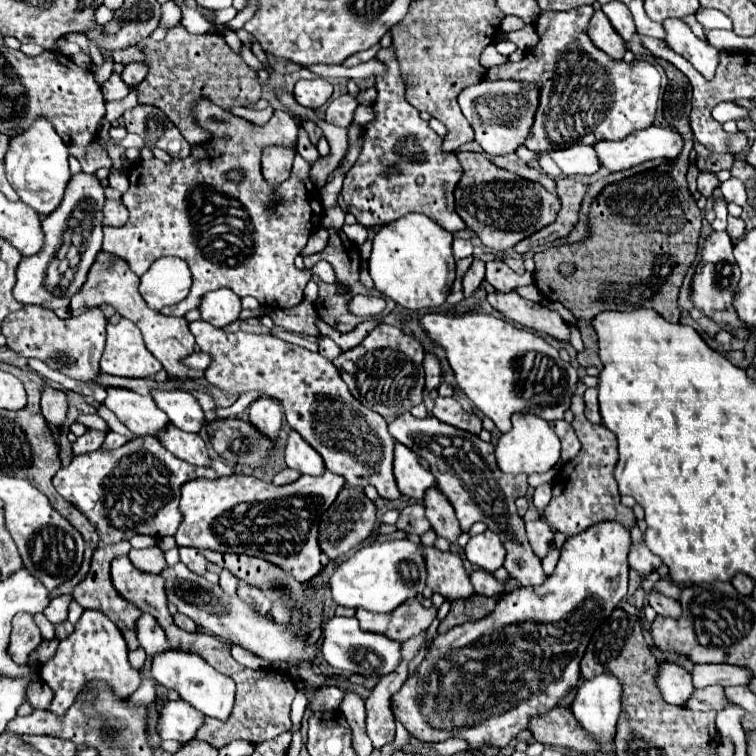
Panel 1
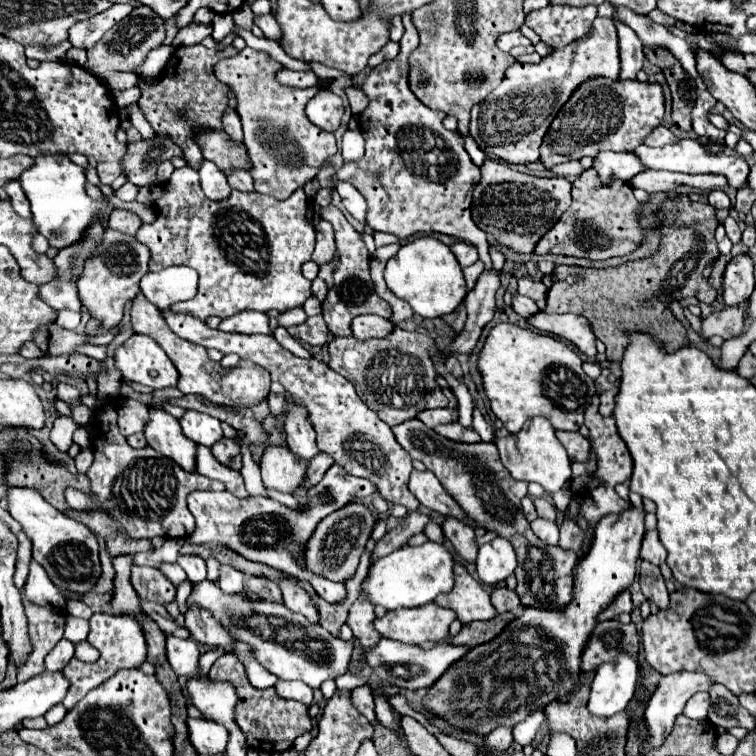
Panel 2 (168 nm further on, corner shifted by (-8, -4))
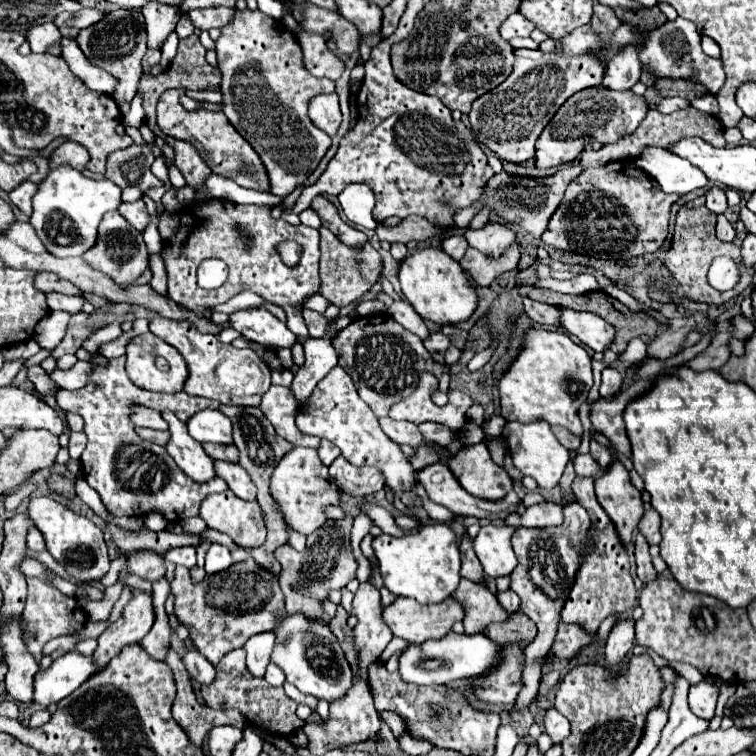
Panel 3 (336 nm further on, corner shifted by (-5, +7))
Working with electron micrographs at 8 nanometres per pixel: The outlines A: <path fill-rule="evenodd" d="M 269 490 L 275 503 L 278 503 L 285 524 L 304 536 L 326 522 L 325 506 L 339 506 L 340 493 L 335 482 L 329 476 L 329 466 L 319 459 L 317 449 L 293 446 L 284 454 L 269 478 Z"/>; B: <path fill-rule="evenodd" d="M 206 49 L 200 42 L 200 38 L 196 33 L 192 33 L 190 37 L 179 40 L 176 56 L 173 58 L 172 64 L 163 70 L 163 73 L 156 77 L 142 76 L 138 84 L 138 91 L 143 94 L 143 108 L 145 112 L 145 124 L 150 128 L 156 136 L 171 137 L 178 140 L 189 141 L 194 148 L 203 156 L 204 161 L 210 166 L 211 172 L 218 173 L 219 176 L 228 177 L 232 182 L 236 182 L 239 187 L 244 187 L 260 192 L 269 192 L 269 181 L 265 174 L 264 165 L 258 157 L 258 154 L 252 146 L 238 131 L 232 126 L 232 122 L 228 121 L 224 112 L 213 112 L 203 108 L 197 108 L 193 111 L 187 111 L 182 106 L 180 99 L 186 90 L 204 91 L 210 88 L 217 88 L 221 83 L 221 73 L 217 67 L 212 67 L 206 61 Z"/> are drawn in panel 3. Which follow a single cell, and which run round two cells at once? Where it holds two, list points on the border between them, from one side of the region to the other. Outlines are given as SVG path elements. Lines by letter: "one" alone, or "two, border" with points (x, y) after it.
A: one
B: two, border (185, 90), (182, 87), (170, 87), (157, 101), (156, 121), (163, 135)

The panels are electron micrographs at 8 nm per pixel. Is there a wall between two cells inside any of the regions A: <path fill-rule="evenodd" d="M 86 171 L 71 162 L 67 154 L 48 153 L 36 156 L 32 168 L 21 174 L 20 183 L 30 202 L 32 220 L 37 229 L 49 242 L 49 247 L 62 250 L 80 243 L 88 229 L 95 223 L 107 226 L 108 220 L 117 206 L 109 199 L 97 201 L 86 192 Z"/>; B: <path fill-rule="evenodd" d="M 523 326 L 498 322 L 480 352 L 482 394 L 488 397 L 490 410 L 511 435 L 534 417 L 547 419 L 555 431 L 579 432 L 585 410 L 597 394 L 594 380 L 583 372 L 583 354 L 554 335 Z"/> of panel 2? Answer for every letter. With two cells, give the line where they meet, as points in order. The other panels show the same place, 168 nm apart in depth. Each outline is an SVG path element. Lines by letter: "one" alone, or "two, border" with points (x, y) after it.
A: one
B: one

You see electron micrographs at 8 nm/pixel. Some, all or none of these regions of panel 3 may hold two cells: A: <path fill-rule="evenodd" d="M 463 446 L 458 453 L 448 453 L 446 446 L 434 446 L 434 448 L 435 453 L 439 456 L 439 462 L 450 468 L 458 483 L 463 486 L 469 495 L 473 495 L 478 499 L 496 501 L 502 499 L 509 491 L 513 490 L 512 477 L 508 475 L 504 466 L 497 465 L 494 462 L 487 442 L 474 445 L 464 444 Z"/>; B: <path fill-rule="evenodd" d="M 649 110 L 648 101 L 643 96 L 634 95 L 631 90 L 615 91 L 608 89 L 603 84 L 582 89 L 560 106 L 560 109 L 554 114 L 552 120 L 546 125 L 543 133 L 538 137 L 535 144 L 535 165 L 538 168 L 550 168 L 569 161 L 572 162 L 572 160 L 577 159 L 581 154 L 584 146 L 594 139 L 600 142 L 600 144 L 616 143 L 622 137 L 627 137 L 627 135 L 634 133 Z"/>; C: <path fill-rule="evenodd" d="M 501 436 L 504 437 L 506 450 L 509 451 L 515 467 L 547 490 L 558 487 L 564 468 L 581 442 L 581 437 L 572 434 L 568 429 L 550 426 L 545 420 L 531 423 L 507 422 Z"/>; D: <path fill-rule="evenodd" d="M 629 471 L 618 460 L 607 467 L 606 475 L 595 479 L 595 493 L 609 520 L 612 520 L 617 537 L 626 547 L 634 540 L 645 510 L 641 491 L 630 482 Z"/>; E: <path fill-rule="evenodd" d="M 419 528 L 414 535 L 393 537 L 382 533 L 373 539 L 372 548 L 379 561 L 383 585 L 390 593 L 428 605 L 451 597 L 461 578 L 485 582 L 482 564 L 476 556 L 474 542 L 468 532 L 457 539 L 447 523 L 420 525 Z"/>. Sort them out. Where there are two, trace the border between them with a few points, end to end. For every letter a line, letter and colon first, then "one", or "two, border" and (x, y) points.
A: one
B: one
C: two, border (551, 426), (551, 431), (557, 440), (573, 453)
D: one
E: two, border (458, 539), (460, 556), (458, 572), (461, 577)

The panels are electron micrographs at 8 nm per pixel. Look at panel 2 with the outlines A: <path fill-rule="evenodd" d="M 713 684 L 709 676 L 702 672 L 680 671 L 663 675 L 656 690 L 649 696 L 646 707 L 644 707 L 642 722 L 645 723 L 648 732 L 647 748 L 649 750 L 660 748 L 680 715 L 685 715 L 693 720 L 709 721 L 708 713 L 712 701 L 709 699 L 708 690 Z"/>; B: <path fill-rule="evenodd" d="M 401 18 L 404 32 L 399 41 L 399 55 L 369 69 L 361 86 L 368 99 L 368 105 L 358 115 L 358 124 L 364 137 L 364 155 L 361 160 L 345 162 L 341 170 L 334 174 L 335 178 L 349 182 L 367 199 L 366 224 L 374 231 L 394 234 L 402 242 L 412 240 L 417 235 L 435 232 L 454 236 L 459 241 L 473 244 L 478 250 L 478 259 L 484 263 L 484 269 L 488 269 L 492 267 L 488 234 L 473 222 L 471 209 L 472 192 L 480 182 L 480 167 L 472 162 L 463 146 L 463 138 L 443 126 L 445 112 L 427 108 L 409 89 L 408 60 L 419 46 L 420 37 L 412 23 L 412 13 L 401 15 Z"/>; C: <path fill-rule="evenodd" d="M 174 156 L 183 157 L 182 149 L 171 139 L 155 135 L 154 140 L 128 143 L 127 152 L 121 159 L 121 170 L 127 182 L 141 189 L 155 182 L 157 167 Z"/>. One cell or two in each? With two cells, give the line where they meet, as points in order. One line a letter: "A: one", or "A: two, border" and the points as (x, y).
A: two, border (707, 691), (697, 691), (684, 705), (682, 714)
B: one
C: one

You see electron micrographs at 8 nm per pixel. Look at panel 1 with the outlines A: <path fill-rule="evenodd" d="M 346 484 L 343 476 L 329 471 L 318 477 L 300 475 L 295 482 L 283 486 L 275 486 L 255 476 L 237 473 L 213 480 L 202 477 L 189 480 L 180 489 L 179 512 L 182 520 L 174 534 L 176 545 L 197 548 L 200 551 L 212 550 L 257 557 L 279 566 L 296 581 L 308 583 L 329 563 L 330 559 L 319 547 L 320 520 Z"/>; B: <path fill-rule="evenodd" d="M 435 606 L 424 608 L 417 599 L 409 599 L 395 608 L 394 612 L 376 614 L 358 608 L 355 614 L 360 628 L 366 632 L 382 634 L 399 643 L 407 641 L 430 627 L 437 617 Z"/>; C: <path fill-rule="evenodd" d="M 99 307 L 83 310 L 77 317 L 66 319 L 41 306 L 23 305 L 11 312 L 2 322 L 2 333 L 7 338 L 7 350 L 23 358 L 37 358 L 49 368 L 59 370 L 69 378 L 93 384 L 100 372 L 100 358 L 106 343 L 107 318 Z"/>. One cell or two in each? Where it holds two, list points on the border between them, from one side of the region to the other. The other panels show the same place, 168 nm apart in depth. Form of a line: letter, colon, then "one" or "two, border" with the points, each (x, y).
A: one
B: one
C: one

